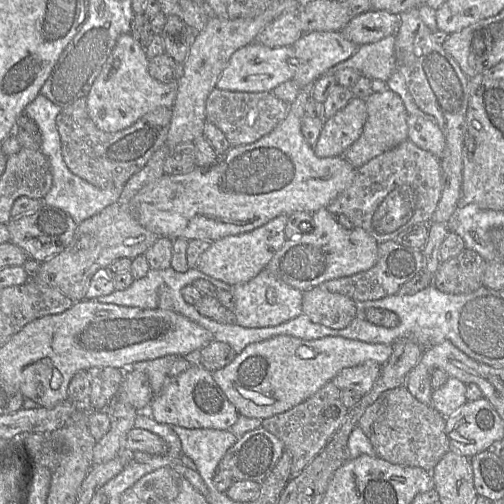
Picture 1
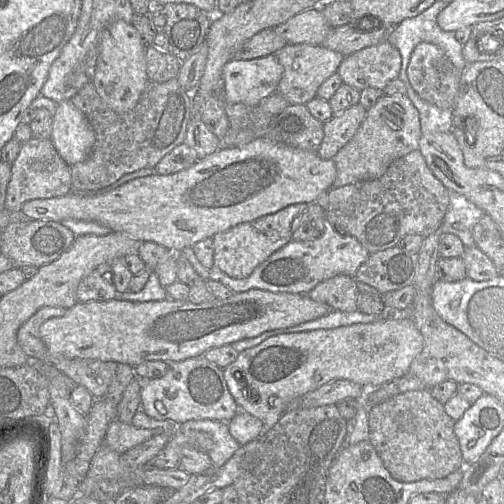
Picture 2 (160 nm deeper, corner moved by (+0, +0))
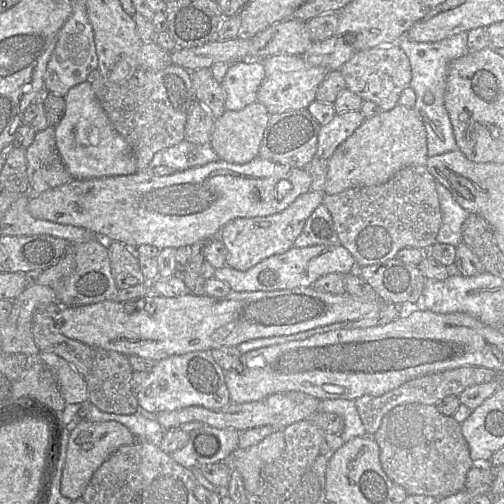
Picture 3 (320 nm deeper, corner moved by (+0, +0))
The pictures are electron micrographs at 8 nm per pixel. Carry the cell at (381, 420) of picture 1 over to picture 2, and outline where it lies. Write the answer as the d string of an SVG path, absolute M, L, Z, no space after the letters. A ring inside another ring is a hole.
M429 389L404 392L369 406L367 415L369 441L394 479L404 483L441 479L465 467L454 433L455 421L445 412L443 405L434 399Z

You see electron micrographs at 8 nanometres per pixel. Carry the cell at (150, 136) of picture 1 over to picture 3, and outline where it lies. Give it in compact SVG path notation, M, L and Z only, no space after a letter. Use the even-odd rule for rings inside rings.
M176 64L163 70L152 71L139 67L128 80L111 82L105 79L96 68L91 71L86 81L91 84L96 99L106 112L114 129L125 139L136 159L138 170L149 168L153 156L180 143L185 139L185 128L191 107L197 101L193 88L191 72Z

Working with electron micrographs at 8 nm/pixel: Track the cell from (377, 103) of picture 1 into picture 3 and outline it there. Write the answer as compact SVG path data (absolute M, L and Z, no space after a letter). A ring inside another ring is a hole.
M398 104L393 109L366 118L327 160L324 193L339 194L356 187L379 186L387 183L408 166L427 165L427 132L424 122L414 108Z

